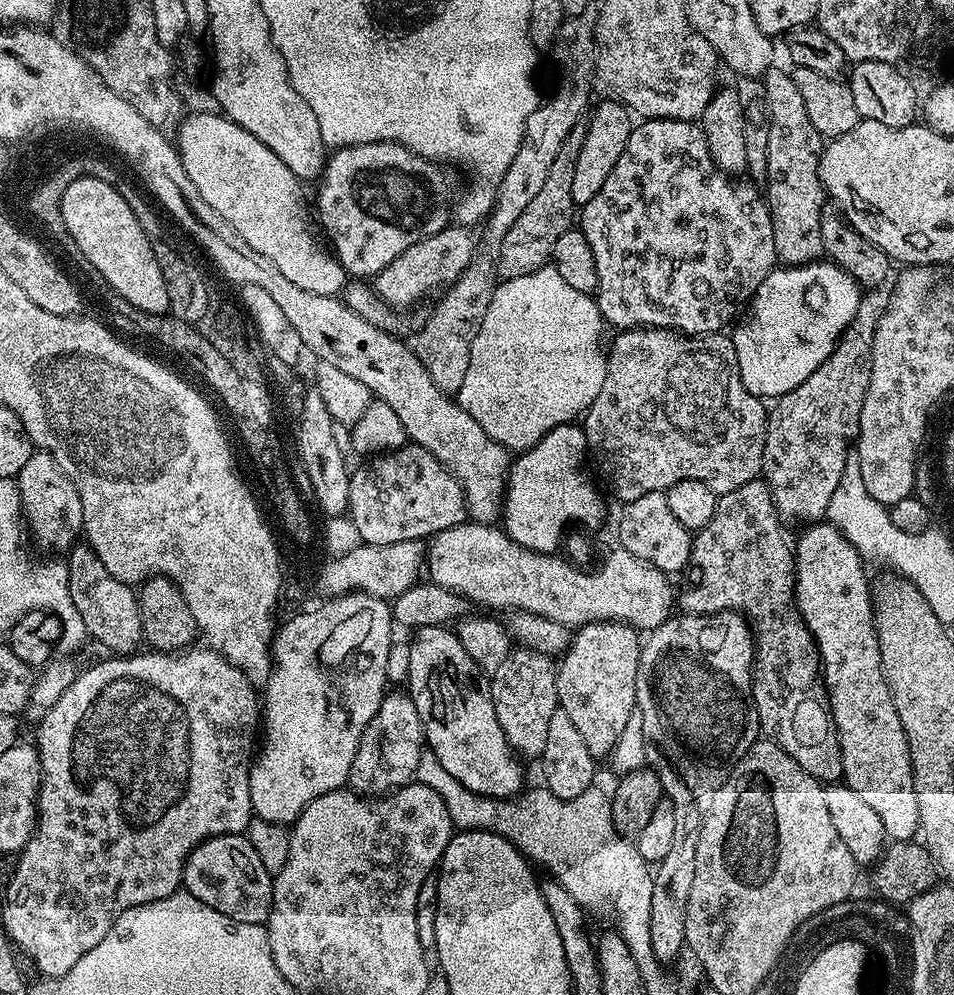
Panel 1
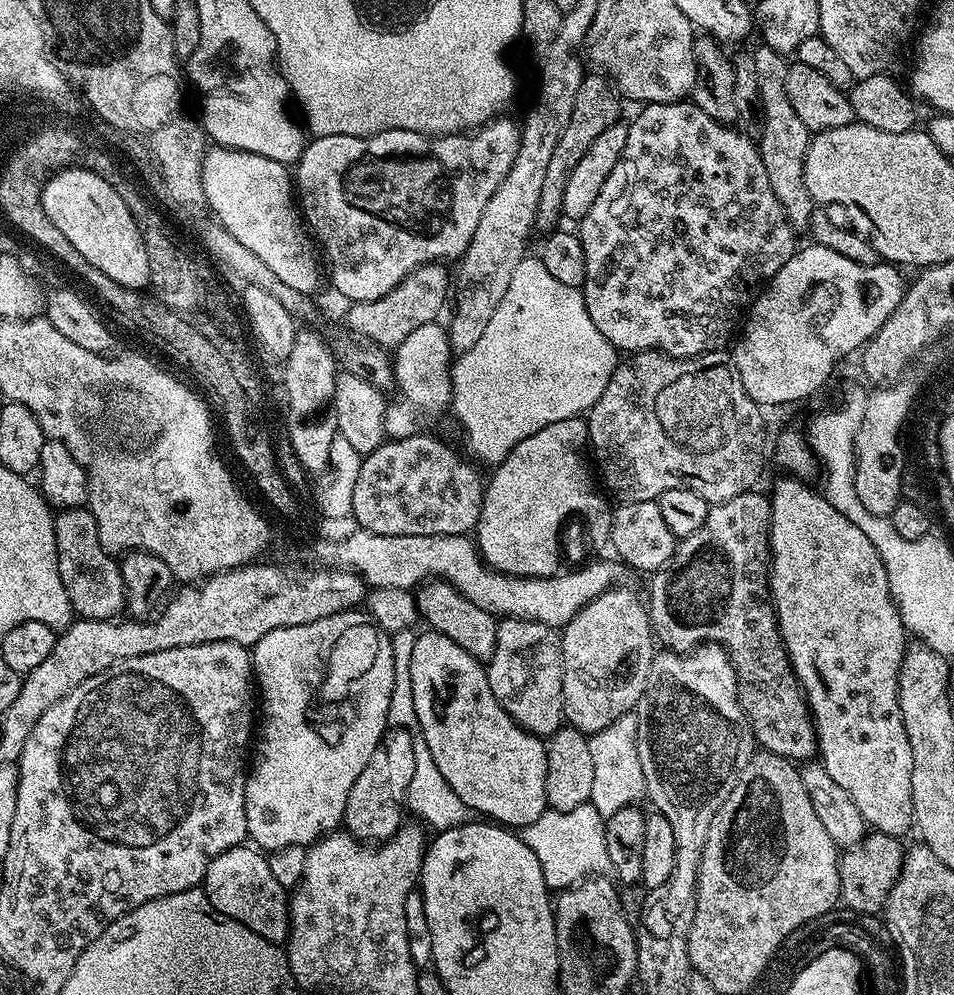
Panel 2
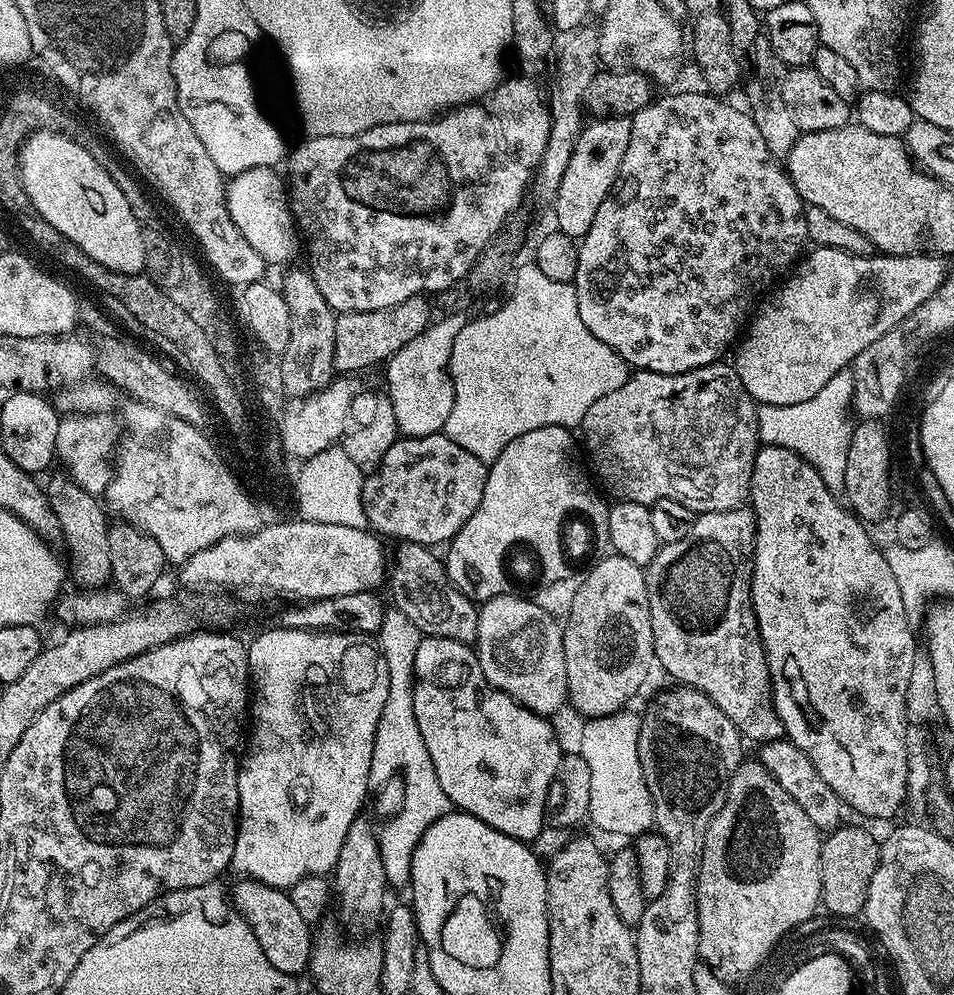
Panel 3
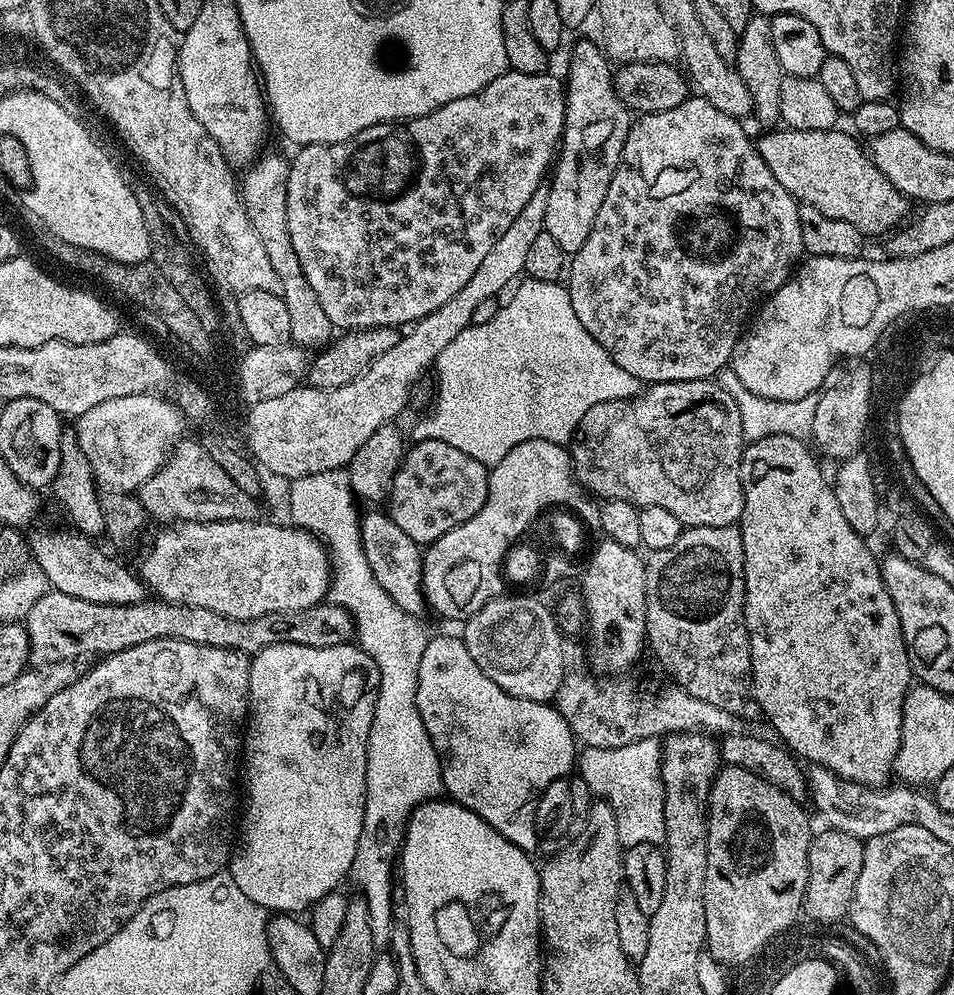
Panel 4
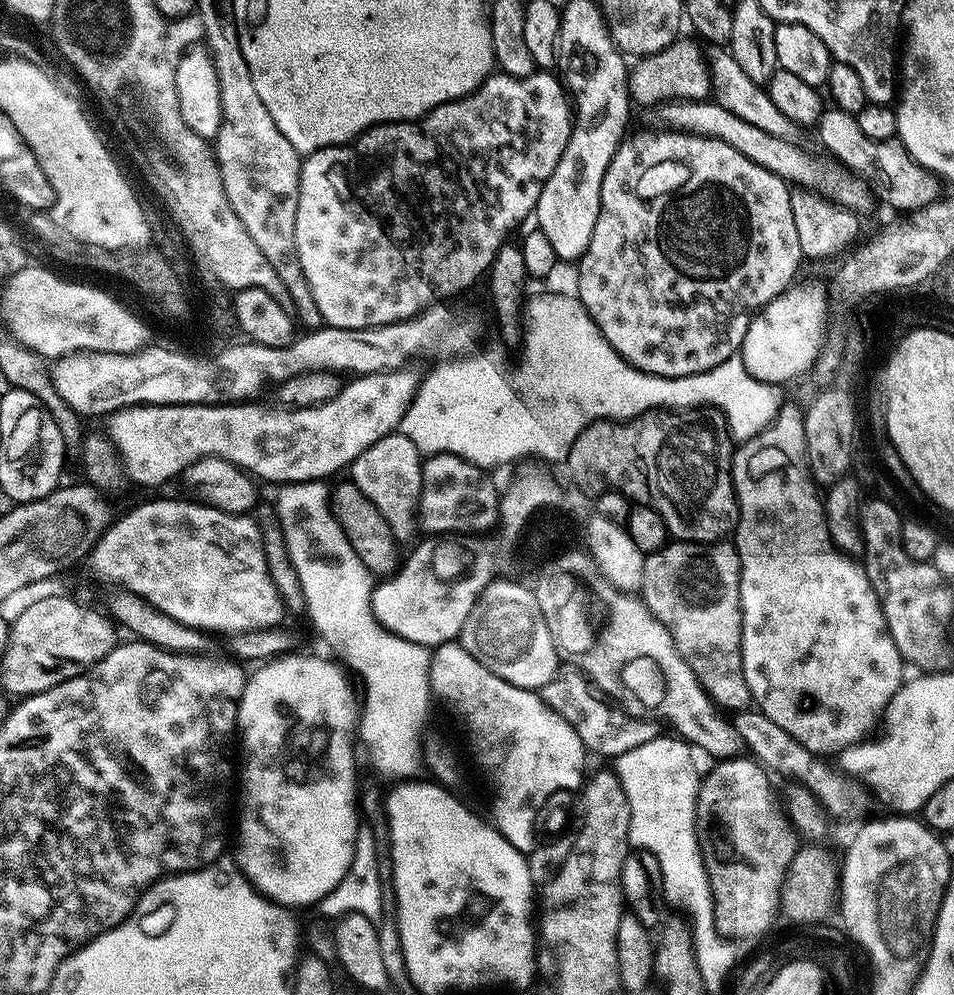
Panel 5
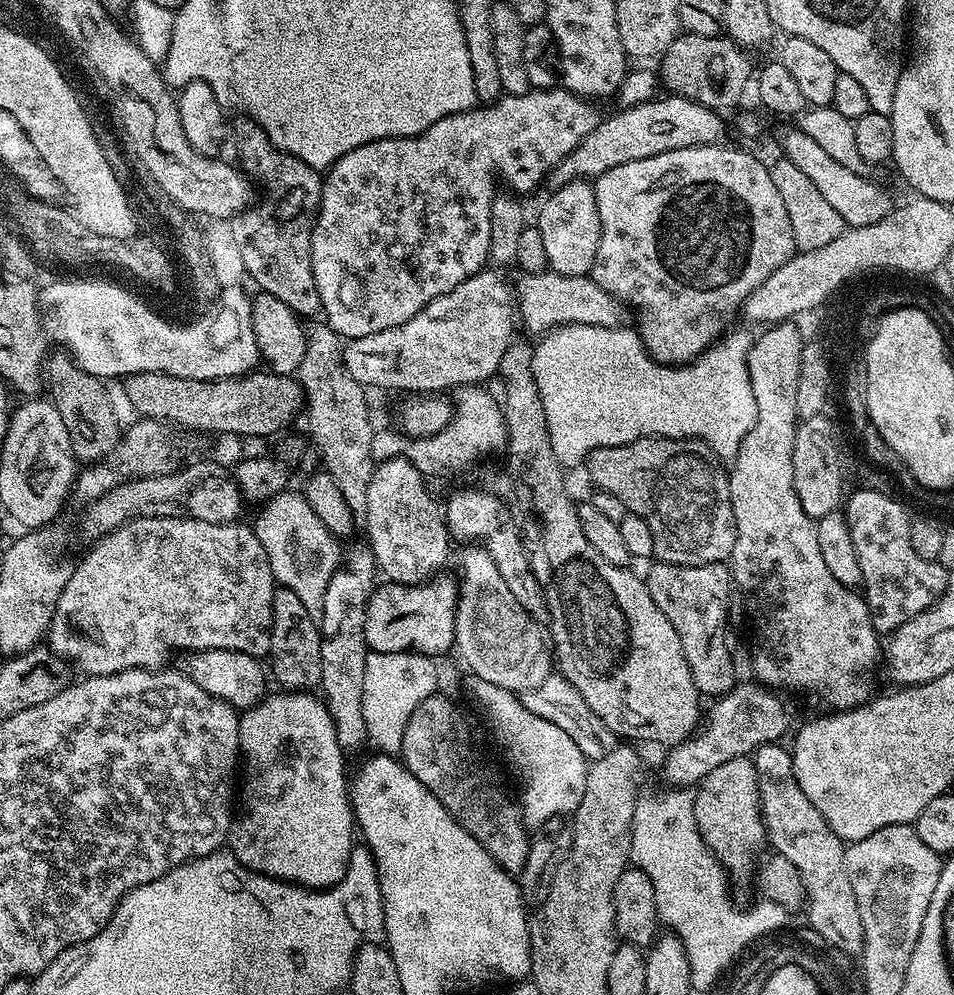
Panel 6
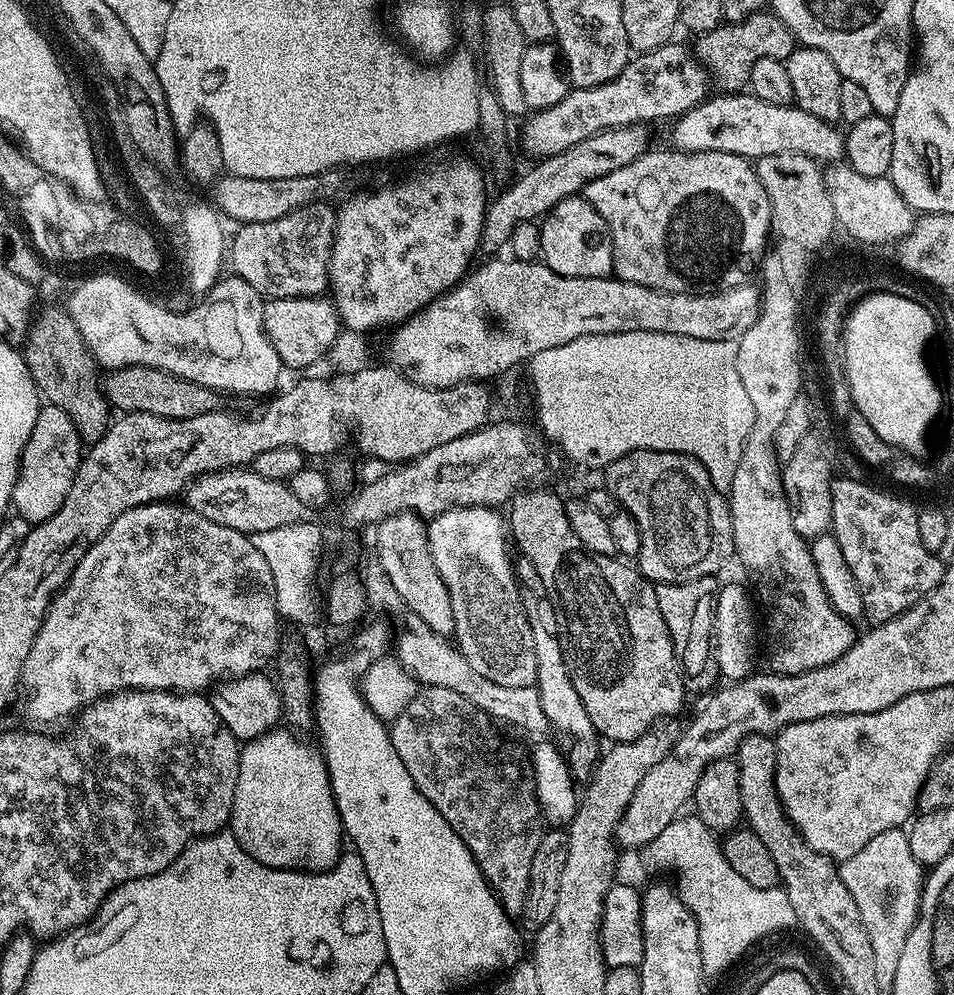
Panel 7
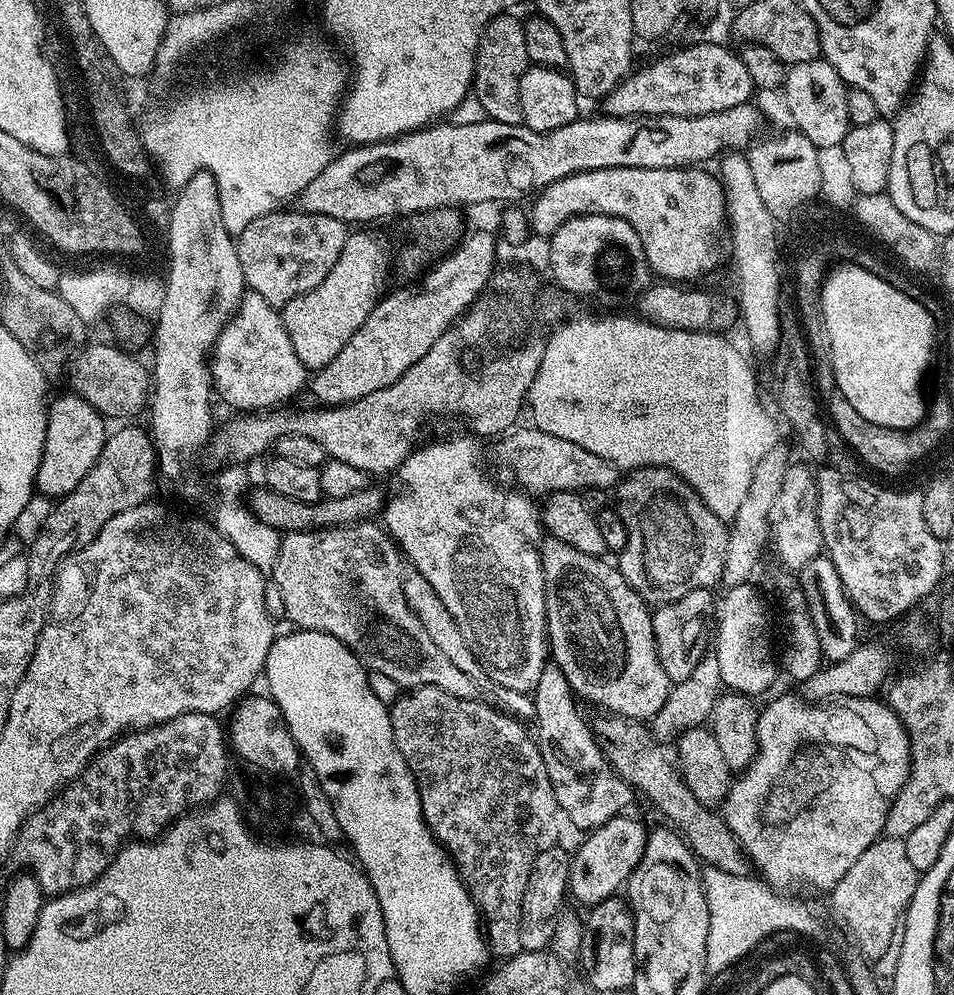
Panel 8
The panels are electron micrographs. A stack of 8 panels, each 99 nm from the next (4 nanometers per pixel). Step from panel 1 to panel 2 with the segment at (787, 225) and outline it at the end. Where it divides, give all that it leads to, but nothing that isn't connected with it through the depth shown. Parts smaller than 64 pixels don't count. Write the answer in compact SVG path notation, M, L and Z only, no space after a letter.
M760 46L753 51L755 69L758 73L758 90L760 91L758 108L764 111L764 129L758 135L758 147L762 166L766 166L766 175L770 178L770 186L774 186L774 194L792 223L793 229L801 230L809 227L814 201L810 190L806 190L804 163L810 133L802 126L802 118L794 114L794 106L790 106L790 97L786 95L786 74L789 61L773 48Z

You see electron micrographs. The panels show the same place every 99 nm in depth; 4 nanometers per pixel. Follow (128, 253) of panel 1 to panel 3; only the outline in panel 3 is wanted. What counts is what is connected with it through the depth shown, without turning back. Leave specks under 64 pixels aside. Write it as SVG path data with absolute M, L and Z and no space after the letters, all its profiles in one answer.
M32 133L20 147L19 165L20 182L33 213L40 215L58 230L60 235L64 235L71 244L78 246L86 255L96 256L94 262L98 262L110 271L122 274L140 273L140 260L146 263L144 258L146 251L140 250L140 232L136 232L136 224L132 224L132 212L128 212L128 204L124 204L124 196L120 196L120 192L116 192L116 188L112 188L112 180L108 180L108 176L104 176L104 172L100 172L100 168L96 168L96 164L92 164L92 160L88 160L88 156L84 156L84 152L80 152L80 148L76 148L76 144L68 144L68 140L60 140L60 136L40 136L38 133Z

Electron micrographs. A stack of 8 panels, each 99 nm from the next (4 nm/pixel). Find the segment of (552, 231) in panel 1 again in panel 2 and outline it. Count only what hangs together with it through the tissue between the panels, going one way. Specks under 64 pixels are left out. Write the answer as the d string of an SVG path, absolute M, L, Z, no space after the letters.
M585 75L582 86L578 86L578 98L574 98L574 110L570 110L570 120L566 122L566 130L558 138L558 146L554 146L554 155L546 169L546 178L542 182L542 198L538 198L538 213L562 213L562 194L566 194L566 178L570 178L570 170L578 166L582 154L590 150L594 138L602 134L610 126L614 126L621 119L621 97L615 87L603 75Z

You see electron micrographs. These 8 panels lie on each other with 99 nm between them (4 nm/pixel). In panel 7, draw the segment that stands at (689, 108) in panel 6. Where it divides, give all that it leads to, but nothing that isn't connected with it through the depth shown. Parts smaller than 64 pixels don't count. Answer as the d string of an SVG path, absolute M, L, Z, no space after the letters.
M627 124L621 128L602 130L570 146L570 150L537 159L533 163L536 165L529 172L524 172L521 176L519 173L505 187L509 188L493 204L491 201L487 205L484 214L483 247L503 249L517 220L539 221L567 196L583 193L584 187L594 182L594 178L602 178L602 174L610 174L610 170L622 170L622 166L630 166L630 162L649 151L648 130L642 124Z

